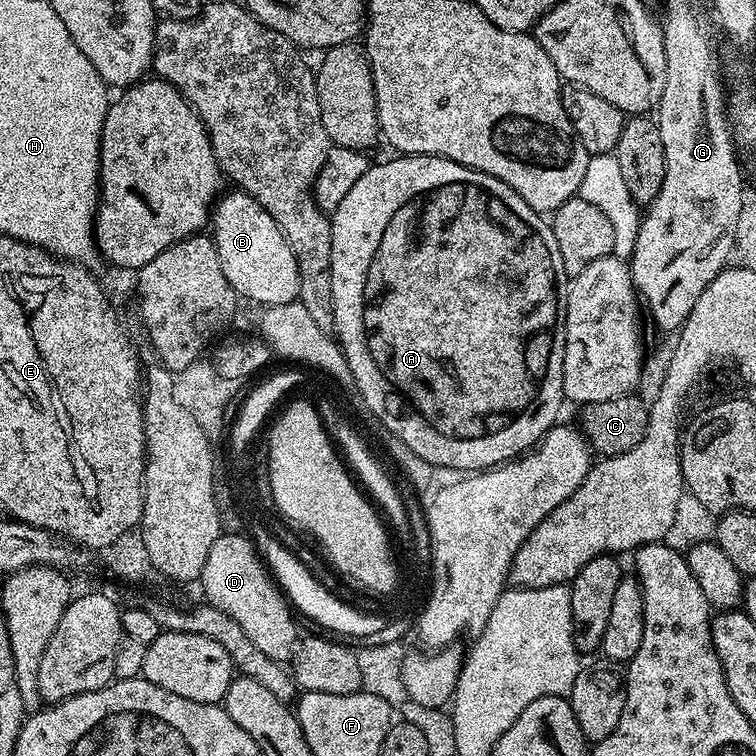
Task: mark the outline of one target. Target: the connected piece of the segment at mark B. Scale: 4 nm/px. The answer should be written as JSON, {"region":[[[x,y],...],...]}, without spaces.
{"region":[[[243,190],[221,195],[210,216],[210,232],[222,262],[222,274],[226,274],[226,282],[237,297],[264,304],[260,306],[290,304],[299,297],[298,262],[294,262],[294,254],[274,218],[253,196]]]}

